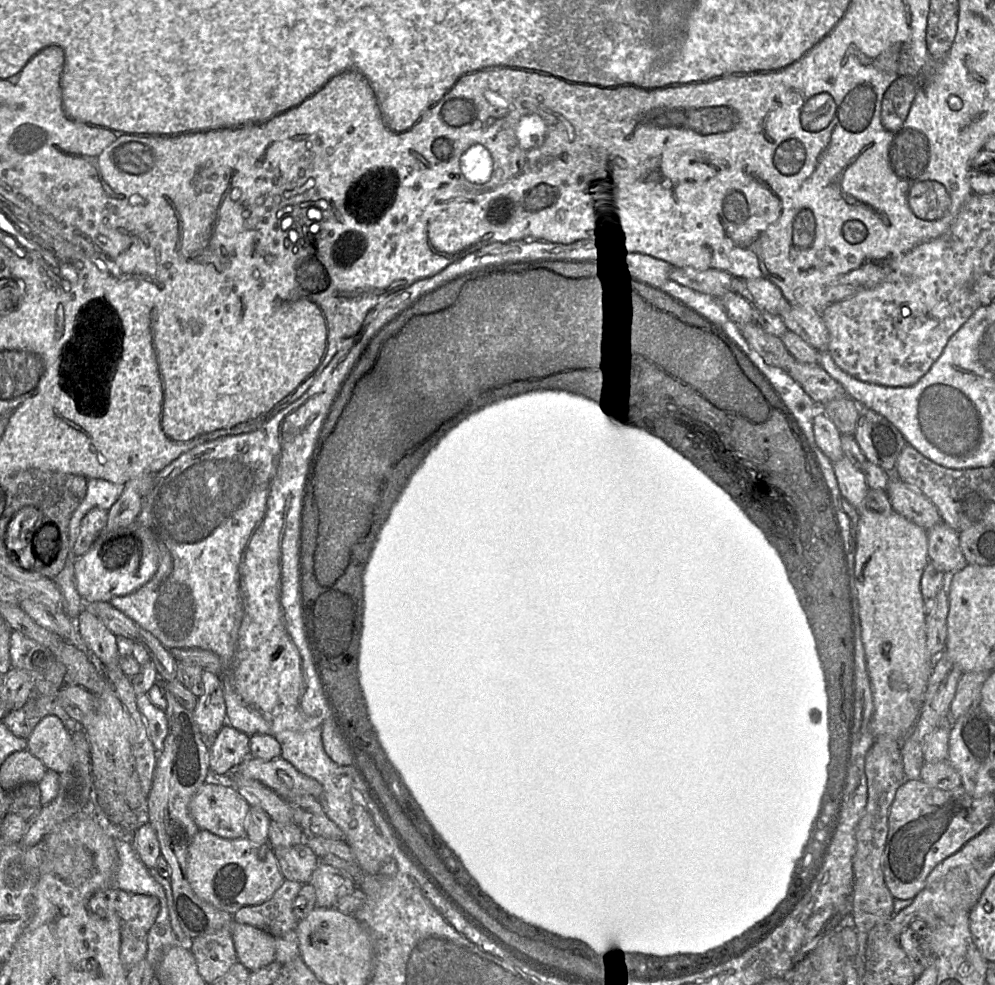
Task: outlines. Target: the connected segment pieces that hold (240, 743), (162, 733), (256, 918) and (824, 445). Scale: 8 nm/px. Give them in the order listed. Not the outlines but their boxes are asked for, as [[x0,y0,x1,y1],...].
[[209,725,254,780],[136,694,168,752],[233,880,302,937],[813,407,844,462]]

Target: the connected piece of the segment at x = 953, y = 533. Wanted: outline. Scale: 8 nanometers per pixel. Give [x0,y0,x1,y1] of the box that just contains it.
[928,521,967,574]

